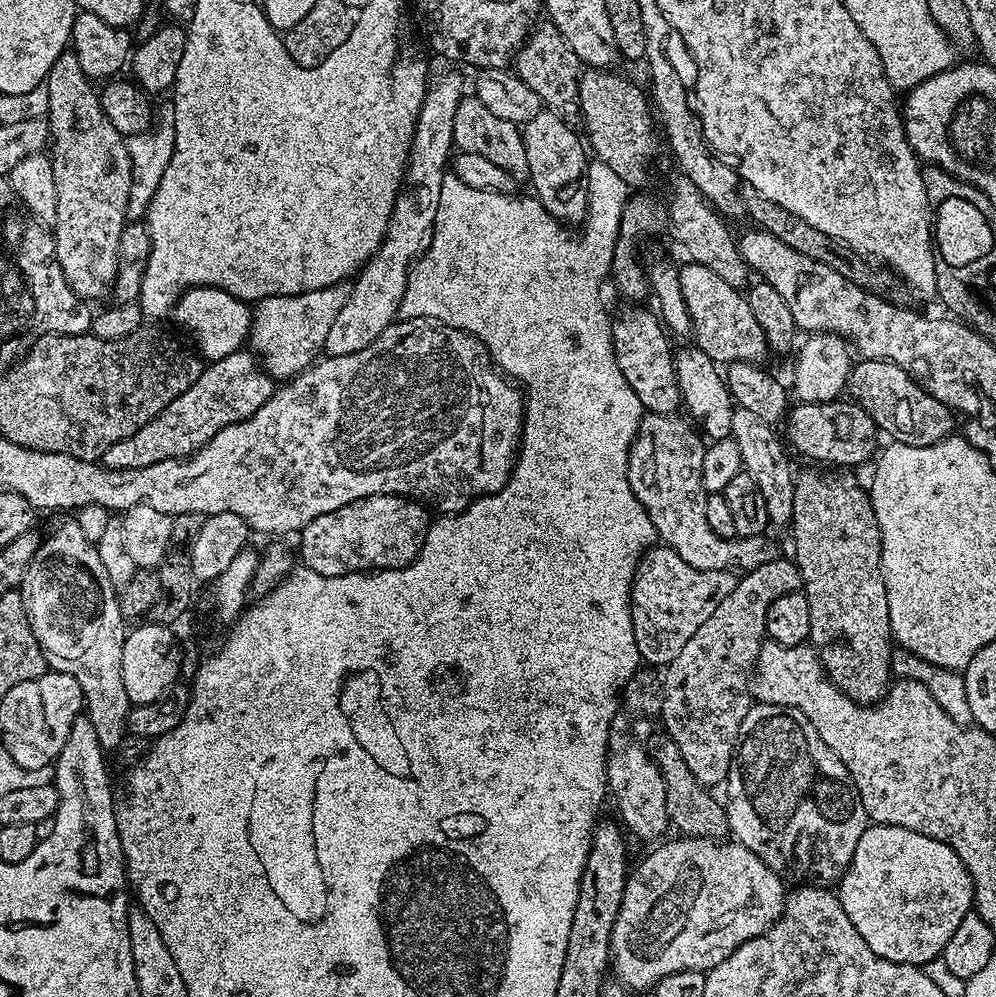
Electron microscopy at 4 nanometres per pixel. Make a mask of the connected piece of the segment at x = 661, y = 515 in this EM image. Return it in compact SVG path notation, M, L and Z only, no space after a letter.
M662 412L640 417L632 443L628 445L630 490L634 490L638 502L648 511L650 522L654 522L656 527L657 537L665 545L677 543L676 528L700 528L696 536L688 540L686 559L690 566L721 564L723 568L728 568L724 560L720 560L720 542L723 538L714 534L714 530L710 530L710 522L706 522L706 502L709 497L703 486L706 444L701 433L687 419L679 420L678 417Z

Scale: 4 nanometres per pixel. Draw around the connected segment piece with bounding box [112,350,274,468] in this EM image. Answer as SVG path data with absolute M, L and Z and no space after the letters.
M237 350L228 357L209 363L201 371L194 386L175 396L153 420L143 424L133 436L112 444L120 450L120 464L137 464L139 468L145 468L154 462L187 458L209 444L215 436L221 435L228 424L237 424L239 420L253 416L272 395L274 385L258 368L256 373L252 360L254 358L249 351Z

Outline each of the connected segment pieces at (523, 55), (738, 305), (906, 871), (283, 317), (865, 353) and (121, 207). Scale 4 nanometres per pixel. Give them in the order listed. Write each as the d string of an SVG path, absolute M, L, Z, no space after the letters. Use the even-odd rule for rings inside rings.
M544 22L531 33L529 40L517 52L514 60L515 73L521 83L549 109L556 112L565 112L570 106L575 107L579 101L582 65L580 59L563 43L563 36L551 22Z
M695 262L679 265L682 298L691 320L691 331L696 331L698 347L711 360L728 364L734 360L763 361L766 345L761 327L754 319L754 310L750 310L748 297L739 288L732 288L714 270Z
M887 826L865 828L862 838L858 838L854 858L838 881L838 895L842 910L846 910L846 918L854 922L854 930L865 928L872 940L916 940L916 948L904 948L904 952L900 952L900 956L892 956L890 962L923 966L941 955L943 944L954 938L954 930L958 930L962 918L966 918L973 911L974 901L960 900L960 892L956 892L956 878L953 874L950 877L936 876L936 872L954 870L948 860L957 858L955 850L940 840L916 832L916 841L920 840L920 844L916 843L916 852L912 852L908 844L909 836L914 833L914 830ZM909 859L916 860L916 864L908 864ZM920 860L924 860L924 864L920 864ZM892 896L906 896L912 900L914 896L918 896L918 900L922 896L922 900L928 898L930 908L950 908L950 912L946 910L944 914L944 920L948 920L948 924L936 924L940 932L886 932L884 898Z
M339 282L297 296L267 296L259 301L251 313L250 348L257 357L264 356L263 371L272 378L291 378L309 367L324 352L326 334L338 310L346 306L349 291L347 283Z
M794 251L794 276L780 276L780 278L794 278L794 296L786 298L786 304L790 312L794 315L797 329L806 330L805 333L838 332L841 329L846 335L856 338L856 344L863 359L884 360L881 354L881 347L874 343L874 338L881 337L883 334L890 334L893 330L898 330L901 325L900 317L905 313L904 310L893 309L886 302L874 295L870 295L864 288L857 286L849 277L844 278L836 269L824 264L825 261L814 260L804 254Z
M107 118L94 119L66 119L62 146L54 146L62 156L50 156L52 166L68 168L66 172L54 172L54 186L58 190L54 260L76 296L100 296L117 282L120 235L126 223L128 198L133 195L125 137Z

